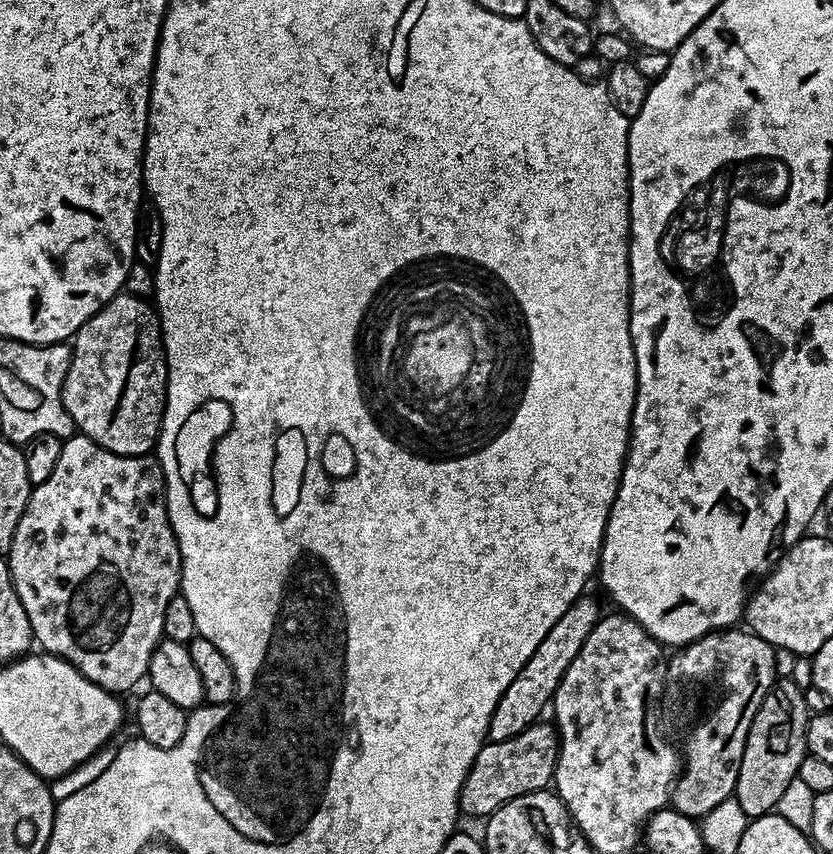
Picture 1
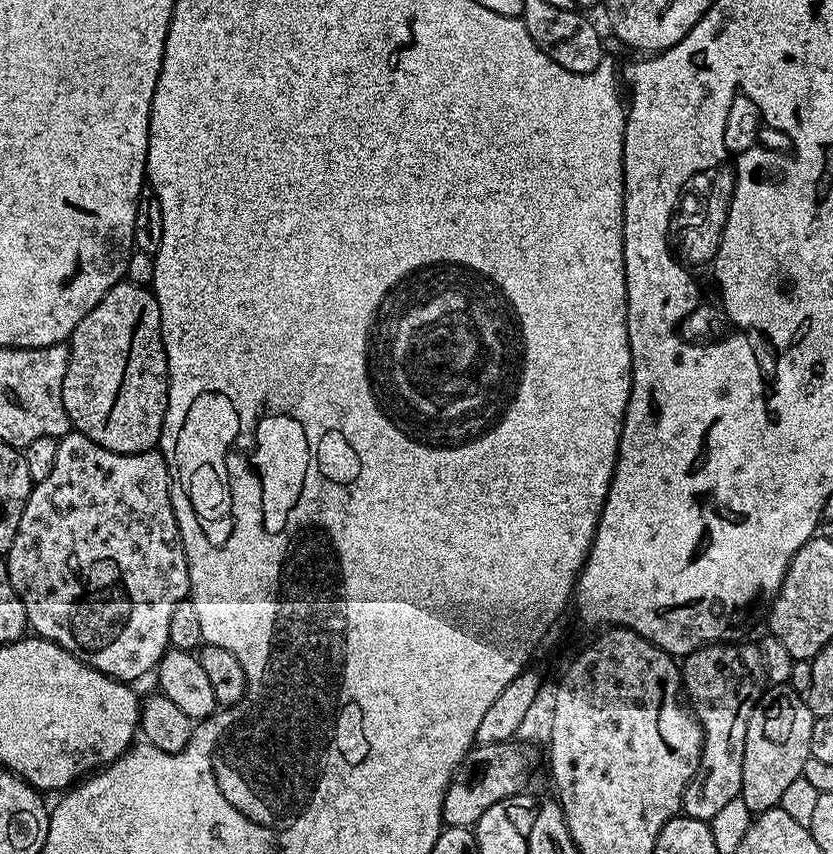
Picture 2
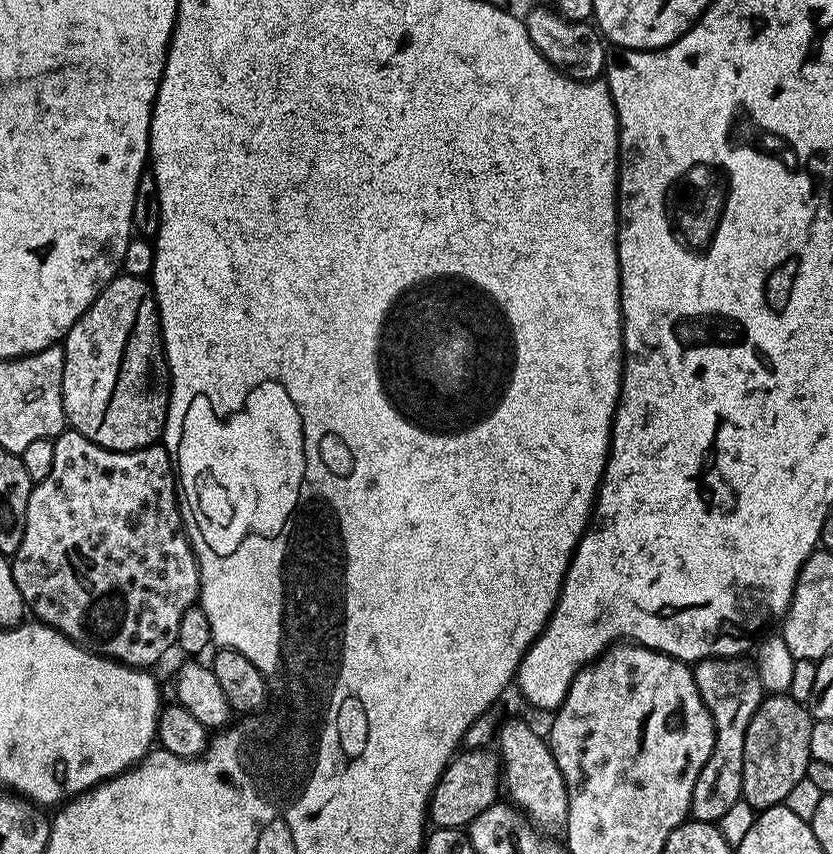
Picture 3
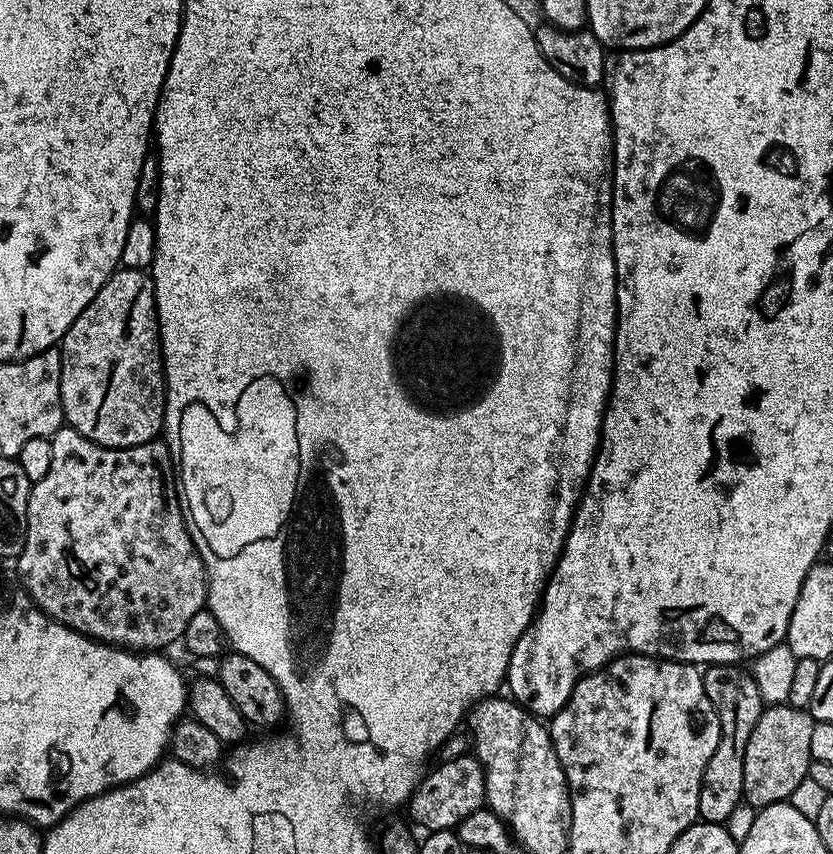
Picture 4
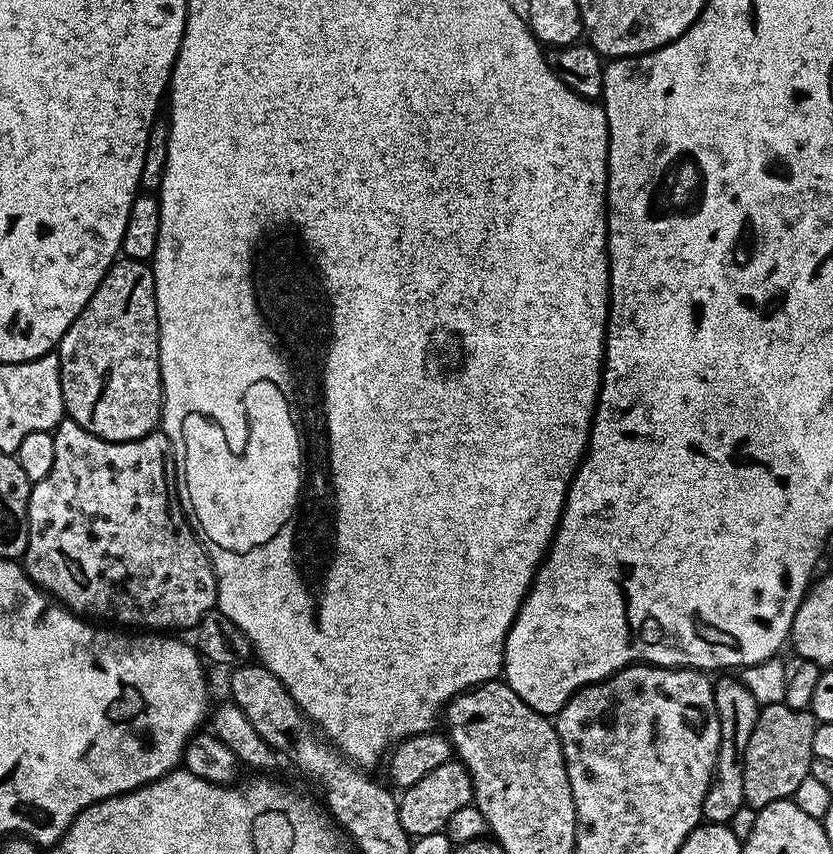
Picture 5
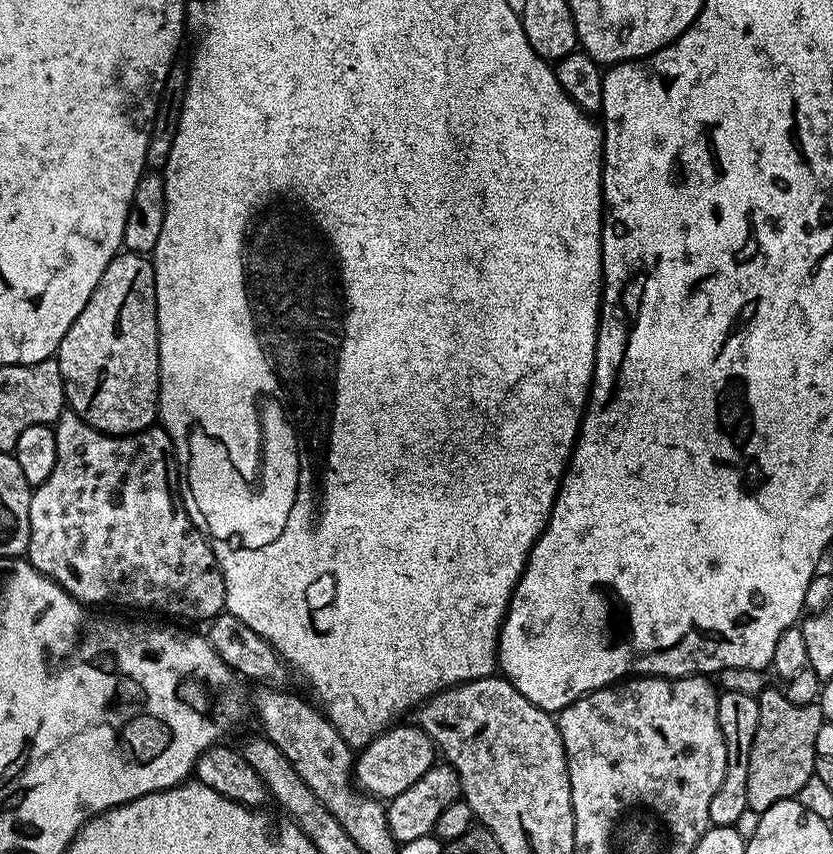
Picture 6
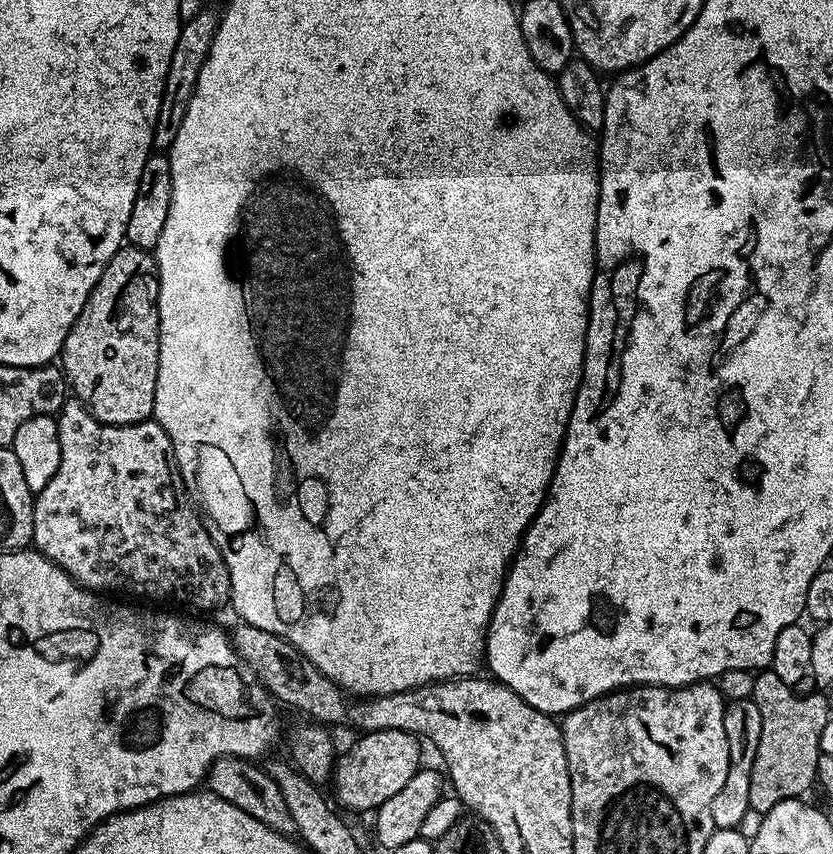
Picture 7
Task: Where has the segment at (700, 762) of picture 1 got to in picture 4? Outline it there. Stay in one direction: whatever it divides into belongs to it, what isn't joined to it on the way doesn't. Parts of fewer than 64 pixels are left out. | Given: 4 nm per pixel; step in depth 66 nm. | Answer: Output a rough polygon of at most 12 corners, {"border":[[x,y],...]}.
{"border":[[703,669],[718,714],[700,820],[724,824],[744,800],[746,742],[766,705],[751,671]]}

